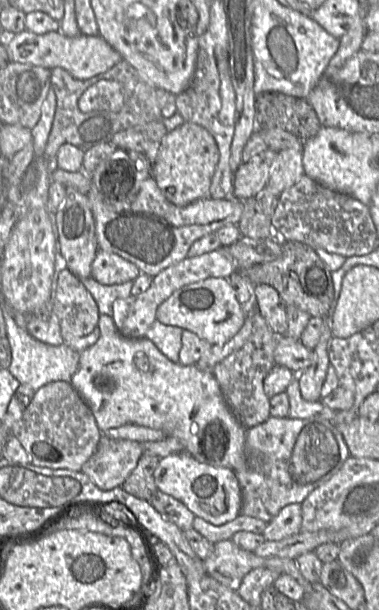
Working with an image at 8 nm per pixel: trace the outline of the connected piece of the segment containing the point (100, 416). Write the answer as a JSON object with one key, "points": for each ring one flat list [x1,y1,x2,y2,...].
{"points":[[100,314,97,328,100,330,100,337,96,343,79,353,79,368,71,378,71,385,90,407,101,432,125,424,149,427,162,431,165,437,179,439,184,445,185,452,193,456,193,435,198,435,201,447,201,440,210,439,213,429,216,428,213,440,222,441,222,457,220,460,214,460,213,464,233,471,247,468,249,465,245,443,247,429,240,424,226,404,212,373,203,371,196,365,186,366,172,362,145,336,141,338,122,336,111,316]]}

